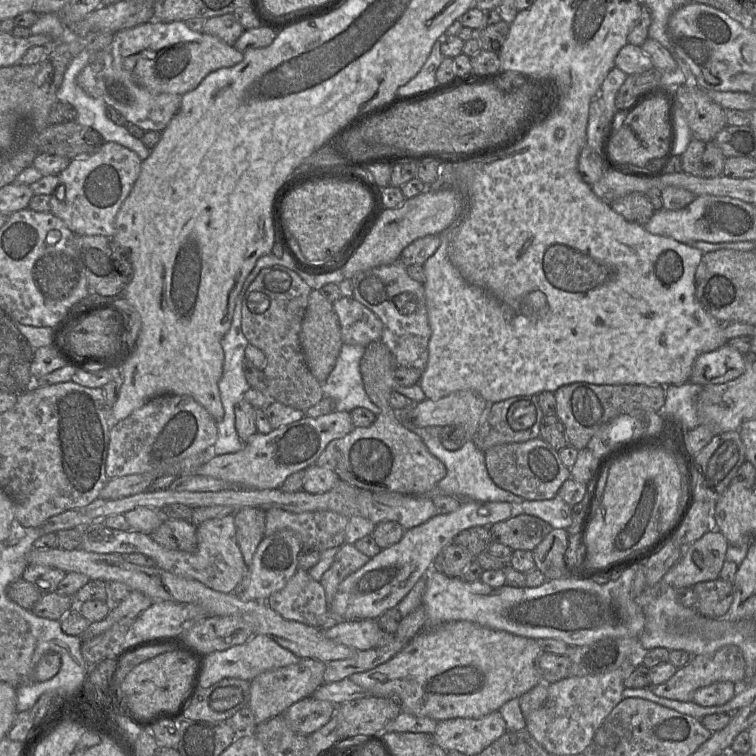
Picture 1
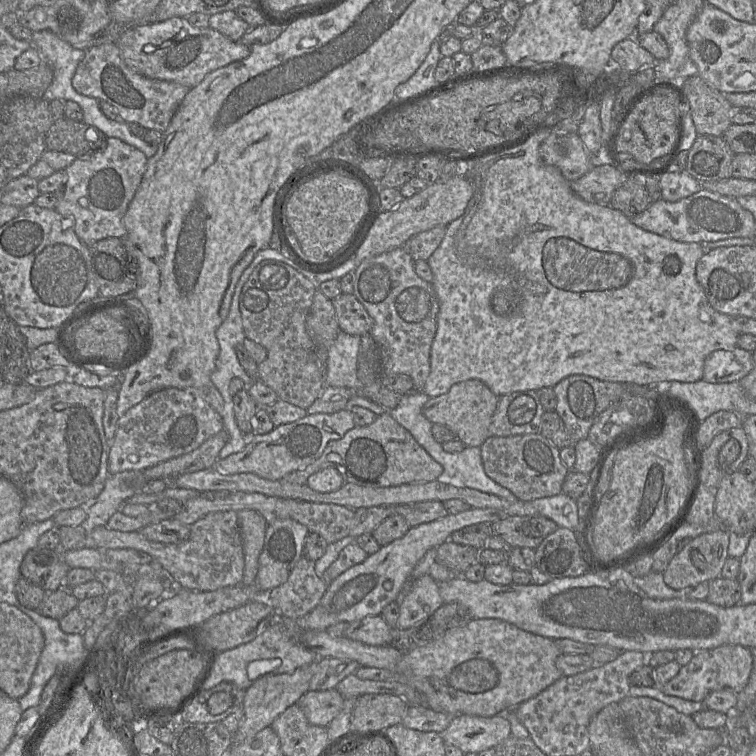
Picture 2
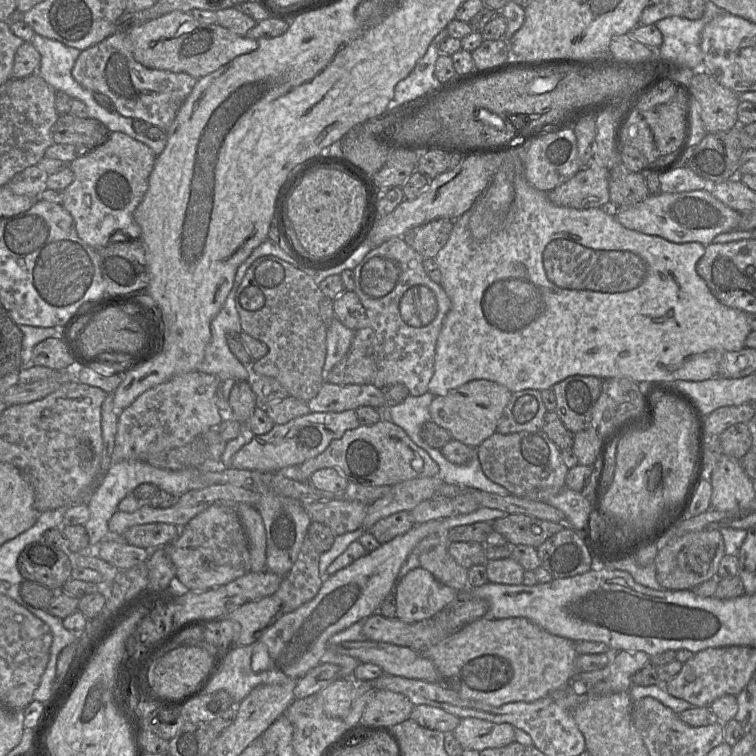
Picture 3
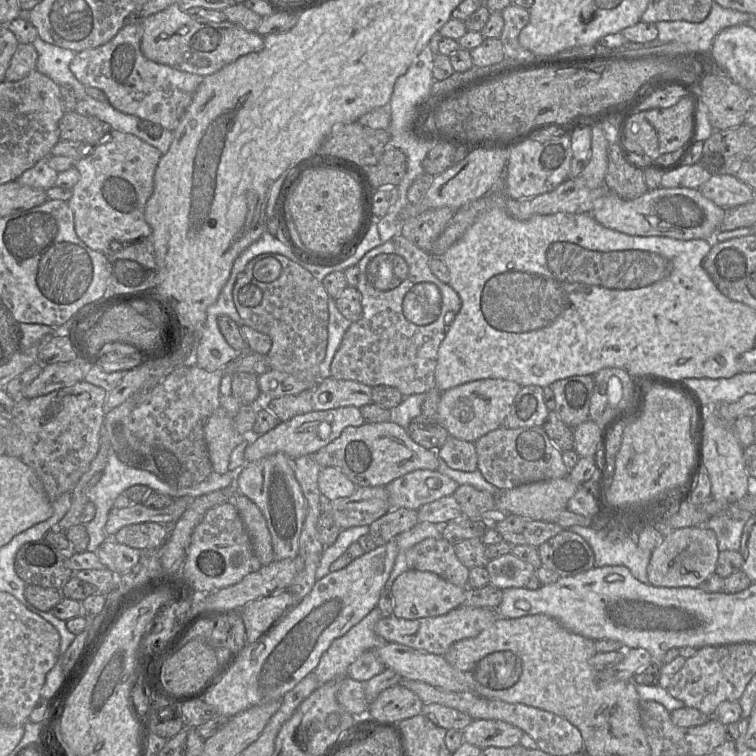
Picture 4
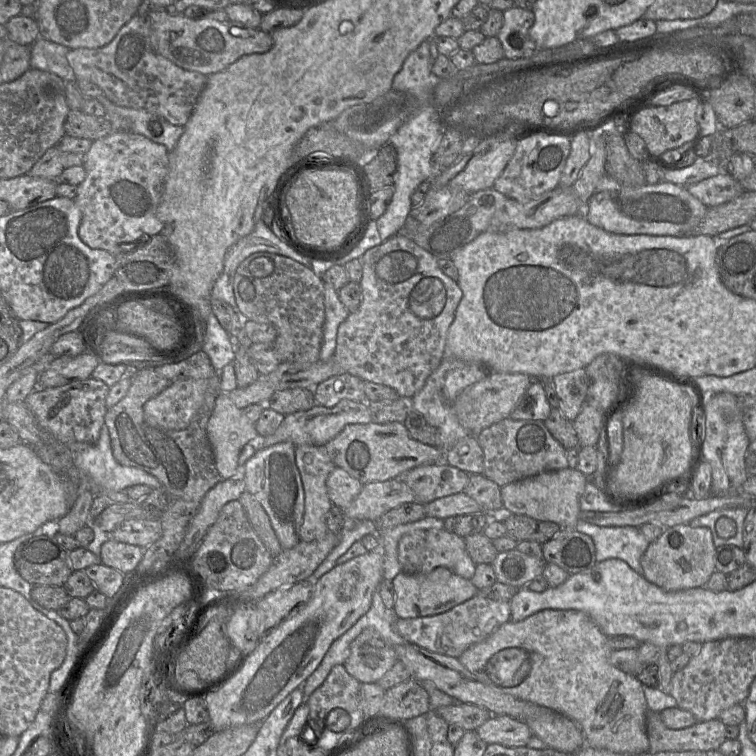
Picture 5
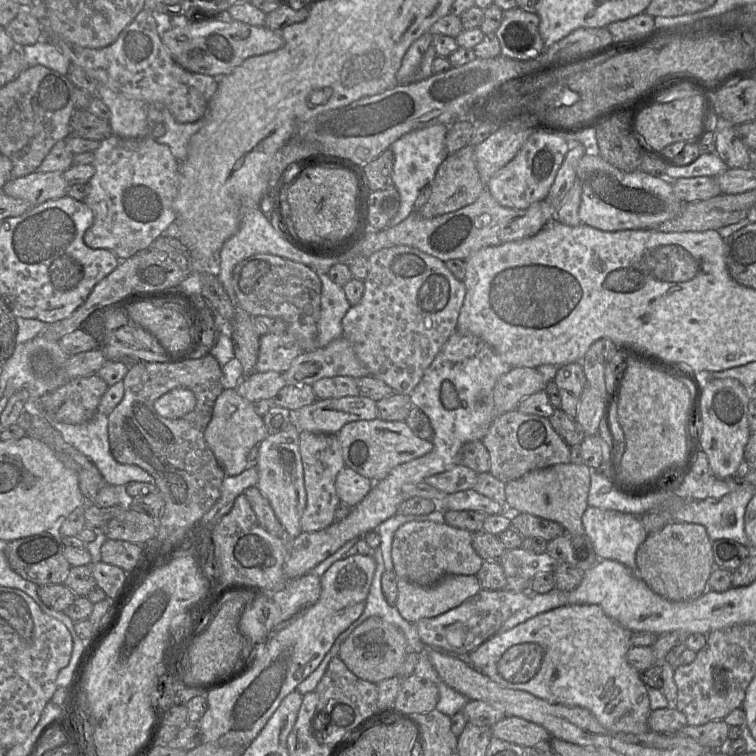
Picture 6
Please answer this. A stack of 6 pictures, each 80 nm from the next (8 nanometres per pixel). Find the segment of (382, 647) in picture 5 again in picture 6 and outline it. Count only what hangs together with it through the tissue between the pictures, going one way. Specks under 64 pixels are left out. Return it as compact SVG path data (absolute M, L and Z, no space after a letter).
M371 616L362 622L341 644L338 657L357 677L377 684L395 677L408 653L404 633L395 625L378 616Z

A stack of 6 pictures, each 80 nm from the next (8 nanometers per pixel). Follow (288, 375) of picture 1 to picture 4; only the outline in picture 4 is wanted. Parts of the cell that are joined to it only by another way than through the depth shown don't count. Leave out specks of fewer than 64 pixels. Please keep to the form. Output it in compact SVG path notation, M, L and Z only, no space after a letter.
M264 253L252 259L238 274L233 299L243 324L271 338L271 349L265 355L269 370L285 372L308 382L309 390L312 391L320 383L320 365L328 345L329 295L322 281L285 256Z

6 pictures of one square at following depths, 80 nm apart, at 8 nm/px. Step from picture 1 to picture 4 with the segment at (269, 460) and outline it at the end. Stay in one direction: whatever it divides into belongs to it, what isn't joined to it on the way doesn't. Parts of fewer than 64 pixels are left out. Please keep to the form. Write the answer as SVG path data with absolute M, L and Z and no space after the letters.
M354 406L326 411L311 411L280 422L263 435L252 436L252 443L249 443L245 448L244 458L246 463L250 463L276 453L283 453L291 460L304 455L313 455L337 439L345 428L360 427L363 424L365 424L365 420L360 408Z

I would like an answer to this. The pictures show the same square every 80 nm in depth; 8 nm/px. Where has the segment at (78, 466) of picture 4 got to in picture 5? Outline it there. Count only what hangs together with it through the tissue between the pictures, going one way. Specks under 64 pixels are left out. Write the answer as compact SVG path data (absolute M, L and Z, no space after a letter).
M89 377L73 380L58 387L33 390L24 400L26 407L34 414L39 425L49 431L60 443L71 444L97 442L105 423L106 397L109 387L101 380Z

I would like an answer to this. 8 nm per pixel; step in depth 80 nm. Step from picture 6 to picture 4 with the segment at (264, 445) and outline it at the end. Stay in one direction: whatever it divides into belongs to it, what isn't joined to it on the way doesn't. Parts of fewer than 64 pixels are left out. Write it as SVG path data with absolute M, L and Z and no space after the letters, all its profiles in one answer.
M276 453L255 462L245 463L236 478L235 488L254 502L265 517L275 560L295 558L306 518L306 501L294 474L293 460L283 453Z

